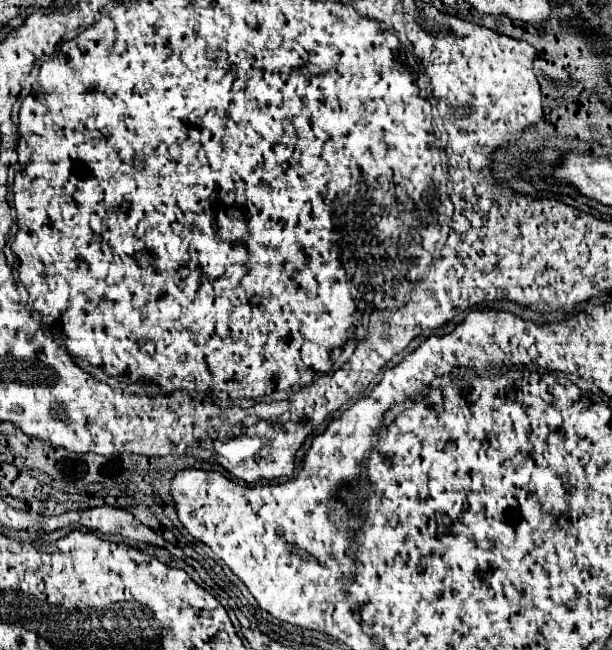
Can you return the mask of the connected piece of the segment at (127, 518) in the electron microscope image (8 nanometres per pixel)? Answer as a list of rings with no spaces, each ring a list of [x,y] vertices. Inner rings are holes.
[[[99,506],[99,508],[89,508],[83,512],[69,512],[51,520],[53,520],[51,524],[55,524],[57,528],[67,526],[67,524],[81,524],[101,534],[121,534],[131,540],[165,546],[165,538],[159,536],[153,528],[141,524],[131,512],[113,508],[113,506]]]

